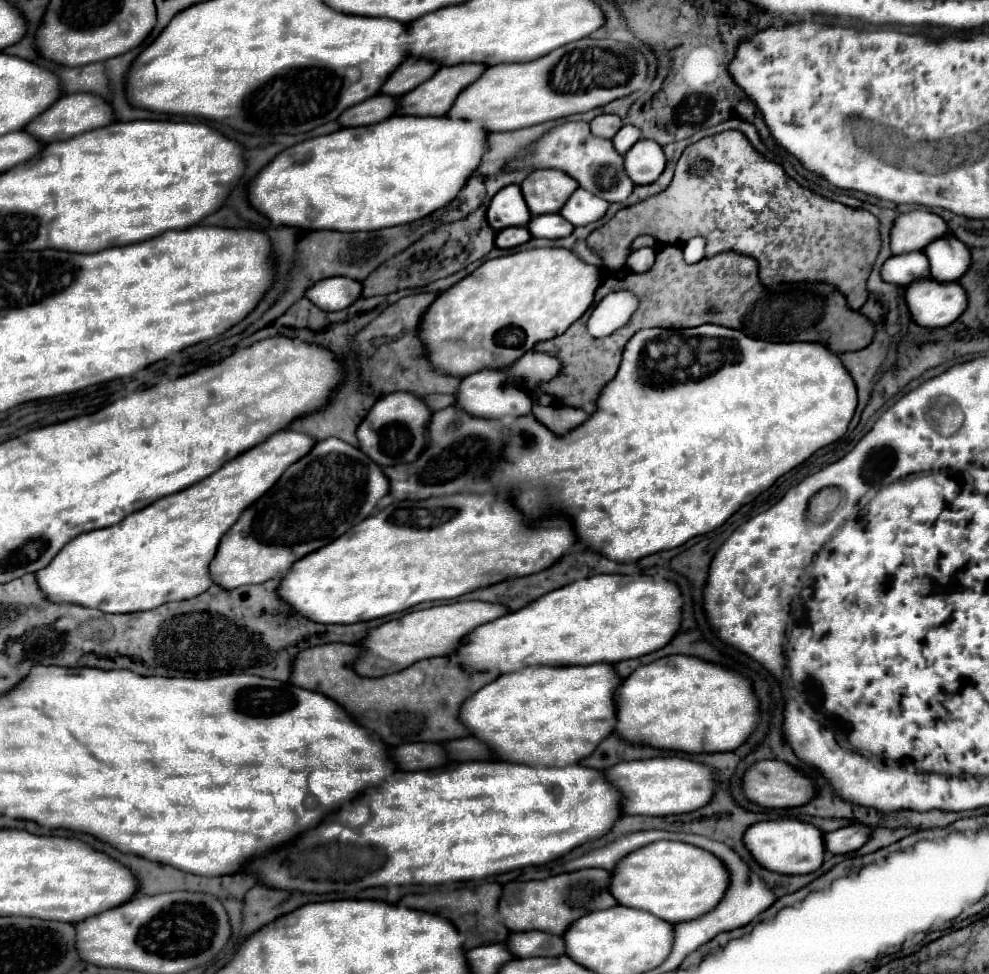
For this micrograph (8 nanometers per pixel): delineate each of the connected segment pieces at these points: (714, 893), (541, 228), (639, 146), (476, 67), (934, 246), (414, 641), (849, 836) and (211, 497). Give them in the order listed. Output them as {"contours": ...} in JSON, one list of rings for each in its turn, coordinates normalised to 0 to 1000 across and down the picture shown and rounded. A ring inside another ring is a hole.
{"contours":[[[[663,864],[655,867],[639,877],[635,877],[625,889],[623,889],[623,903],[619,906],[619,918],[623,924],[627,924],[629,930],[647,932],[653,936],[661,936],[669,945],[677,945],[679,949],[704,945],[716,936],[720,936],[732,922],[736,910],[738,910],[738,893],[722,879],[720,875],[712,871],[704,871],[692,864]]],[[[550,220],[550,222],[538,222],[538,226],[532,232],[540,244],[572,244],[578,240],[580,232],[574,230],[566,220]]],[[[645,144],[637,156],[633,156],[631,170],[641,189],[659,189],[671,177],[673,160],[661,144]]],[[[461,66],[447,68],[435,82],[406,99],[404,115],[421,115],[421,119],[447,119],[461,105],[463,97],[481,84],[491,72],[491,66]]],[[[961,240],[940,248],[932,259],[940,267],[944,287],[969,287],[981,273],[979,253]]],[[[459,618],[459,620],[445,620],[431,626],[423,626],[417,630],[411,630],[402,637],[394,637],[382,645],[378,645],[366,663],[370,665],[368,674],[358,682],[358,688],[364,694],[390,694],[398,690],[406,690],[413,684],[417,684],[423,678],[439,676],[439,674],[455,674],[463,667],[469,653],[473,653],[483,643],[502,637],[516,626],[508,620],[495,620],[495,618]]],[[[859,846],[835,856],[835,873],[839,877],[857,877],[872,871],[882,860],[884,850],[876,846]]],[[[287,441],[279,444],[267,454],[231,472],[222,483],[194,497],[192,501],[154,515],[152,520],[127,530],[117,540],[77,550],[61,565],[61,569],[44,585],[36,587],[38,604],[42,606],[44,614],[55,620],[77,620],[85,624],[97,624],[103,628],[154,626],[162,620],[190,616],[200,612],[202,608],[208,608],[214,602],[210,593],[210,579],[218,569],[224,550],[239,536],[243,526],[251,522],[251,517],[259,515],[283,491],[283,485],[287,485],[291,476],[307,468],[307,464],[315,460],[315,456],[317,452],[309,446]]]]}

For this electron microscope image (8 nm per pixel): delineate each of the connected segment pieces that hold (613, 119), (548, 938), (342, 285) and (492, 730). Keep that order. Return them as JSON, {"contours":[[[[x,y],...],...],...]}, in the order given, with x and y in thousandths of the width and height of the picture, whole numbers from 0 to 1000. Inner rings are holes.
{"contours":[[[[607,117],[597,125],[597,133],[605,142],[619,144],[627,131],[629,131],[629,123],[623,117]]],[[[526,957],[516,959],[514,973],[524,984],[536,984],[536,982],[568,982],[572,979],[572,967],[568,961],[556,959],[556,957]]],[[[348,283],[324,287],[324,292],[317,292],[309,300],[309,306],[313,306],[322,316],[330,320],[348,318],[356,314],[364,304],[366,304],[366,292]]],[[[613,680],[595,684],[532,684],[524,690],[508,692],[483,708],[475,721],[469,723],[465,739],[469,739],[481,758],[489,760],[499,770],[502,778],[542,786],[574,786],[597,776],[601,768],[621,752],[625,741],[623,708],[627,702],[629,696],[623,684]]]]}

